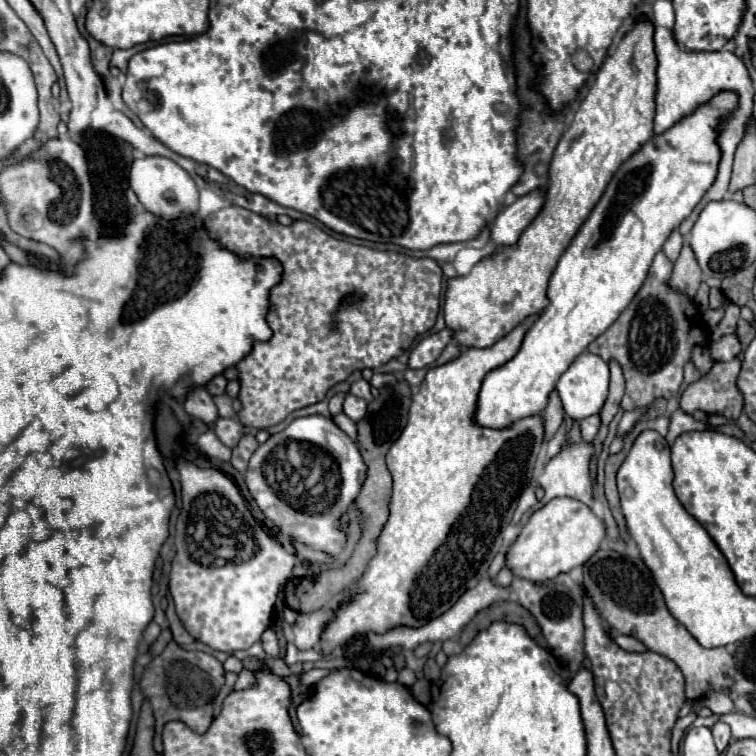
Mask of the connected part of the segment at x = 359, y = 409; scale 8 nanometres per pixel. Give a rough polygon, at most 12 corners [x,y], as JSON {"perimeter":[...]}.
{"perimeter":[[346,394],[344,414],[358,422],[366,416],[368,404]]}

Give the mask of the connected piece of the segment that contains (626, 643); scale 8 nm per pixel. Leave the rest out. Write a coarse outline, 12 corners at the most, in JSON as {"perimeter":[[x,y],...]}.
{"perimeter":[[624,634],[612,638],[620,648],[628,652],[644,652],[646,646]]}

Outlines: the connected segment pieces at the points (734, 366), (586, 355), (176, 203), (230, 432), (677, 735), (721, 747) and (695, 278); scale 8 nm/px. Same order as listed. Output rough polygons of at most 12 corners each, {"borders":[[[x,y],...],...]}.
{"borders":[[[716,362],[684,390],[680,408],[736,420],[740,364]],[[582,352],[556,390],[572,420],[600,414],[610,368]],[[162,156],[132,162],[130,188],[162,218],[198,214],[194,180]],[[216,422],[214,434],[234,448],[242,438],[240,422]],[[690,712],[676,722],[671,735],[671,750],[678,754],[680,740],[696,716]],[[716,722],[712,726],[718,752],[730,742],[730,726]],[[686,244],[668,286],[694,300],[702,282],[700,266]]]}

